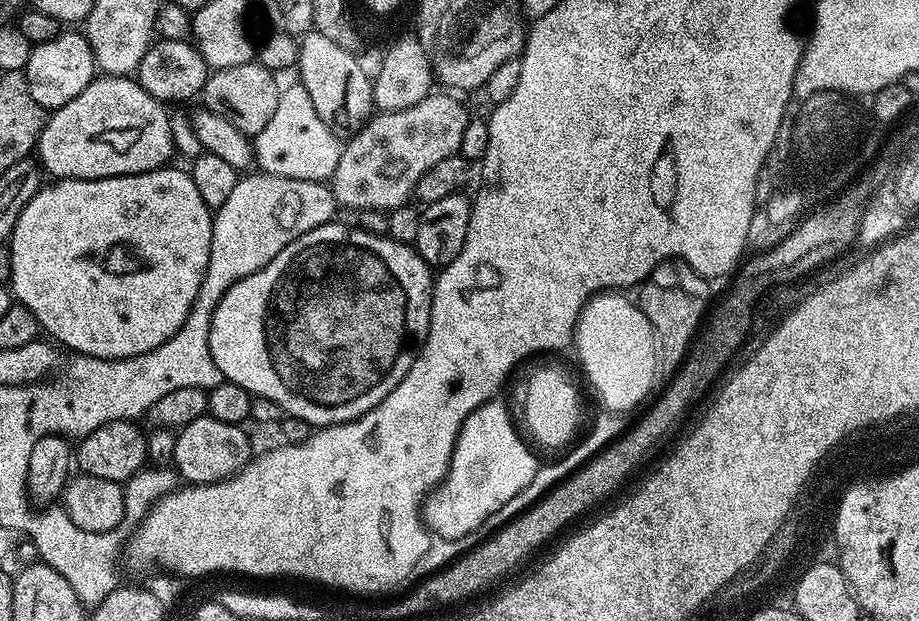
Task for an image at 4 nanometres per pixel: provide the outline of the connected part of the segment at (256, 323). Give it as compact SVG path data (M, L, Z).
M329 222L310 229L290 242L290 246L283 248L265 268L259 268L254 274L243 276L238 282L234 282L218 302L210 330L210 354L225 381L237 383L252 396L270 398L284 408L287 415L297 416L313 426L345 424L348 420L357 420L362 414L378 406L378 402L382 402L382 398L386 398L386 394L390 394L390 390L394 390L394 386L398 386L400 379L408 373L430 330L434 272L415 247L388 236L375 236L359 226L347 228L344 224L336 223Z

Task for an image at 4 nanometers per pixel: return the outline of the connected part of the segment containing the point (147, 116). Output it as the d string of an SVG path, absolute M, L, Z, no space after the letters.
M100 74L89 82L78 98L70 98L66 106L55 109L45 119L34 152L41 169L56 180L101 180L153 172L171 161L168 159L172 156L172 124L168 121L167 111L169 109L161 101L155 100L140 85L139 79Z

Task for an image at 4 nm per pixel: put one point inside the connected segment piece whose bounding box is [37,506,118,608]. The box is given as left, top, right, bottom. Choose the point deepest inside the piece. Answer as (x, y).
(74, 553)

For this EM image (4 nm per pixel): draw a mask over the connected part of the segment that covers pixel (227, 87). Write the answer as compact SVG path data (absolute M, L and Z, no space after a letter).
M249 62L242 66L215 69L209 75L202 93L207 111L216 112L222 118L234 122L249 138L255 138L270 122L278 107L281 85L276 85L277 77L259 62Z

